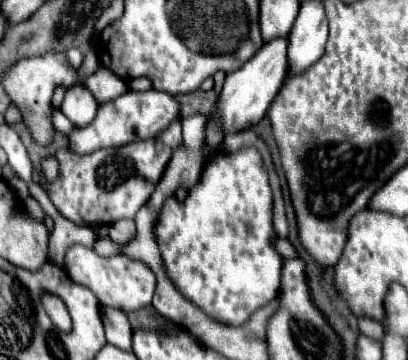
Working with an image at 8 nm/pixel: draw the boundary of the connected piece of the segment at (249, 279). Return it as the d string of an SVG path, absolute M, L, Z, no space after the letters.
M242 147L236 153L216 151L204 163L198 185L186 195L184 201L168 197L162 213L154 223L154 241L158 243L166 273L178 293L192 305L198 305L210 319L222 325L244 325L254 311L270 303L280 289L282 255L274 249L278 233L272 225L272 189L262 157L256 147Z

